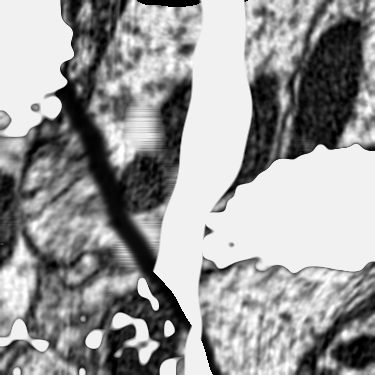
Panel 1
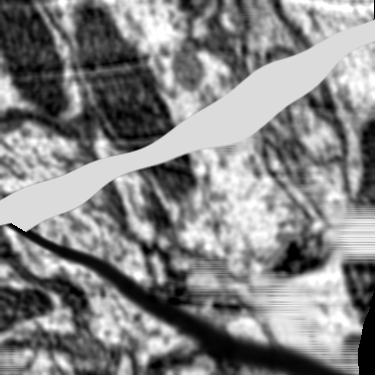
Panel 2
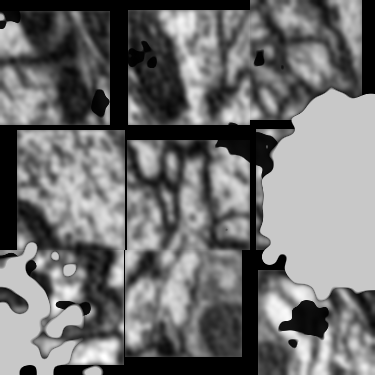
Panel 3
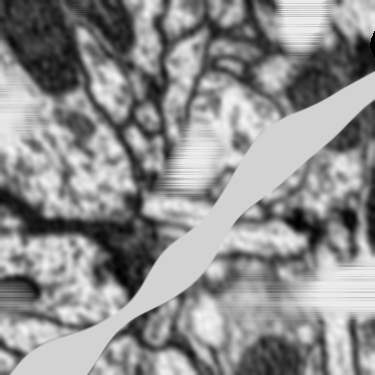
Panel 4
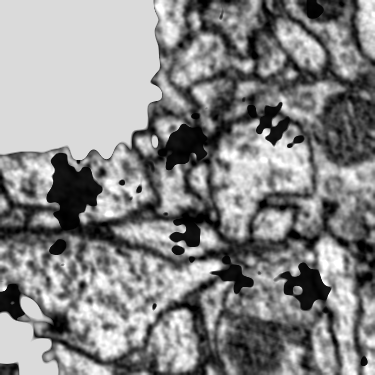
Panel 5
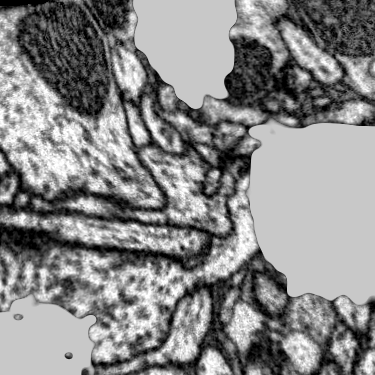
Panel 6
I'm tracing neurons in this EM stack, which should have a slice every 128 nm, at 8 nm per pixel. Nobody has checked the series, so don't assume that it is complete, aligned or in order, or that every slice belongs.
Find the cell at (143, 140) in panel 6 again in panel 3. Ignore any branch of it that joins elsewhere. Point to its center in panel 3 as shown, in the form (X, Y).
(168, 194)

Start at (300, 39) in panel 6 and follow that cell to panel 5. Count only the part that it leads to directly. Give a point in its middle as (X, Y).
(310, 55)

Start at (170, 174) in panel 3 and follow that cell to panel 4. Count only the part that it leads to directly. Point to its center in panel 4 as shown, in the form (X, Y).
(148, 115)

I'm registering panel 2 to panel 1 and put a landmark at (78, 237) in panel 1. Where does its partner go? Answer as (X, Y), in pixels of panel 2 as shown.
(280, 274)

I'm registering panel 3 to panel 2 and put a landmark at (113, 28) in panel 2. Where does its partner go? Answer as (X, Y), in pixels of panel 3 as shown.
(157, 27)

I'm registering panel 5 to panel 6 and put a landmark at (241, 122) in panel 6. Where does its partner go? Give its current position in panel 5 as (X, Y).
(231, 97)

